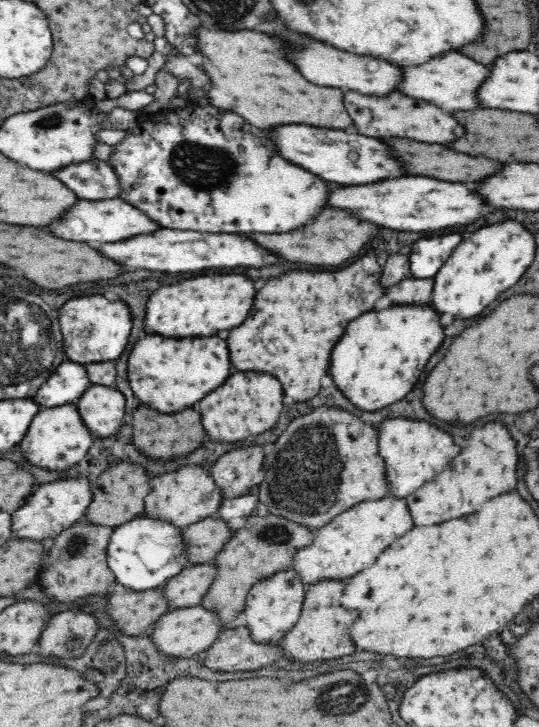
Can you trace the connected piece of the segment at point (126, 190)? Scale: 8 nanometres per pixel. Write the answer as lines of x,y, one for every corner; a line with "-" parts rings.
194,103
172,108
158,120
147,119
144,111
141,111
136,125
124,131
124,138
112,146
106,160
106,165
114,169
121,186
116,197
140,208
144,215
156,216
164,228
216,234
280,234
308,224
326,206
326,182
274,153
268,141
260,135
260,129
232,111

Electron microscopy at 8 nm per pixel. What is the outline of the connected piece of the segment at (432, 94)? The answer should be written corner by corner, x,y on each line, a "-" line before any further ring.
452,52
452,56
444,56
444,60
436,60
436,64
424,64
424,68
404,68
408,72
408,96
428,100
442,110
454,112
454,110
478,110
476,102
476,90
482,84
482,80
488,76
488,66
482,66
458,52

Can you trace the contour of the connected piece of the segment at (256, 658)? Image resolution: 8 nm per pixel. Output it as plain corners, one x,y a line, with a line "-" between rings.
247,625
223,630
206,649
204,664
220,672
258,670
280,658
278,644
264,648
264,644
253,642

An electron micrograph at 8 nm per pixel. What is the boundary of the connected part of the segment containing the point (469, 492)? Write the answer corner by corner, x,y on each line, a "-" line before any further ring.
488,422
476,428
466,440
466,446
456,456
456,460
452,460
448,468
440,476
436,476
436,480
424,484
412,496
406,498
414,524
416,526
442,524
446,520
476,512
482,502
516,488
516,468
518,468
516,440
508,434
506,426
500,422

